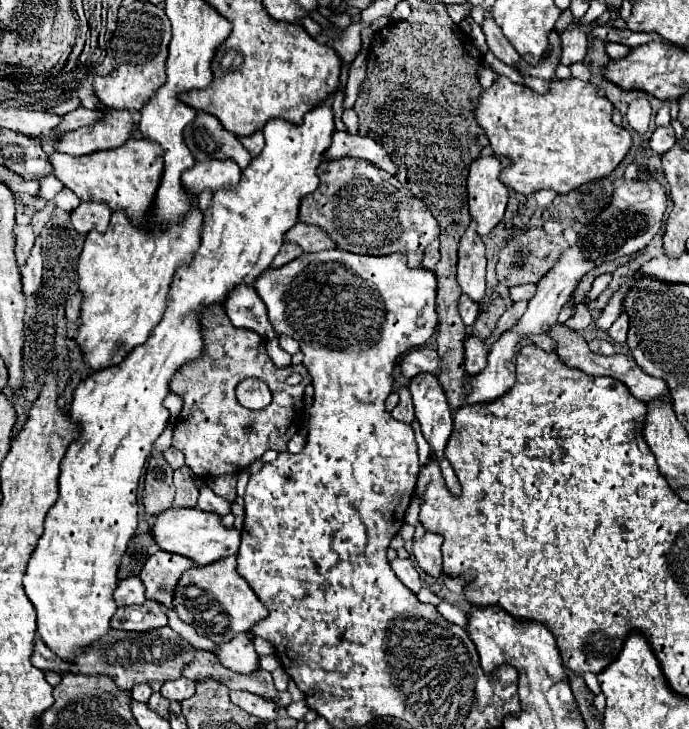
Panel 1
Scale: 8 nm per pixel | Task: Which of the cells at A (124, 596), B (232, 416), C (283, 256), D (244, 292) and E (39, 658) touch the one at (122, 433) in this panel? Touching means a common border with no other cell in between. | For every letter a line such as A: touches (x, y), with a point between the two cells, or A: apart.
A: touches (113, 596)
B: touches (202, 344)
C: touches (277, 253)
D: touches (234, 287)
E: touches (52, 651)

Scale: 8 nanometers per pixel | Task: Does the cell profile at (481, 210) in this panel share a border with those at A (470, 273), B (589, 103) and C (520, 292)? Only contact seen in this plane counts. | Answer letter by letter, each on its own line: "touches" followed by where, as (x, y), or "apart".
A: touches (475, 228)
B: touches (502, 181)
C: apart

